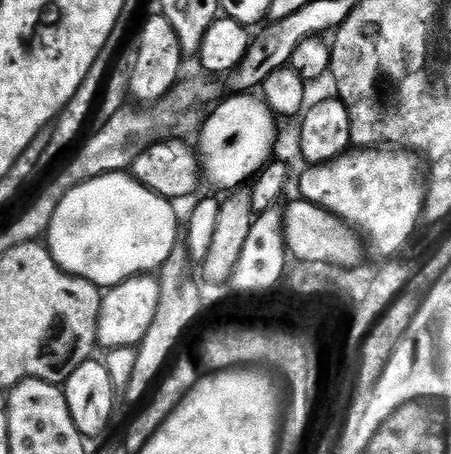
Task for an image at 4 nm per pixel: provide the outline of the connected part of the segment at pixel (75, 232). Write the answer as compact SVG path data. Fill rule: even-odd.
M124 172L99 176L80 184L62 198L58 210L54 210L54 218L46 233L46 247L62 271L80 276L92 284L99 284L104 290L115 288L133 276L155 273L170 258L171 251L178 244L176 212L172 206L174 204L171 199L151 192Z

